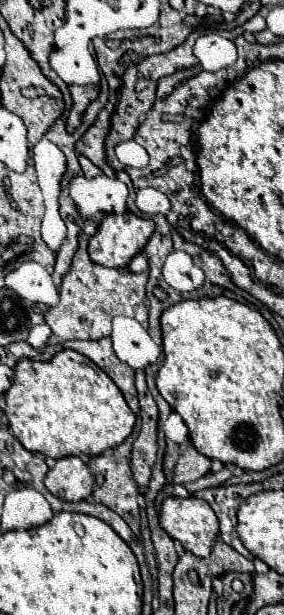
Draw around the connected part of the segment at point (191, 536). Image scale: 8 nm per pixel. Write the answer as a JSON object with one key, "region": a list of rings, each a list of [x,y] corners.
{"region":[[[166,497],[160,507],[160,527],[196,557],[208,557],[218,537],[214,511],[196,497]]]}

